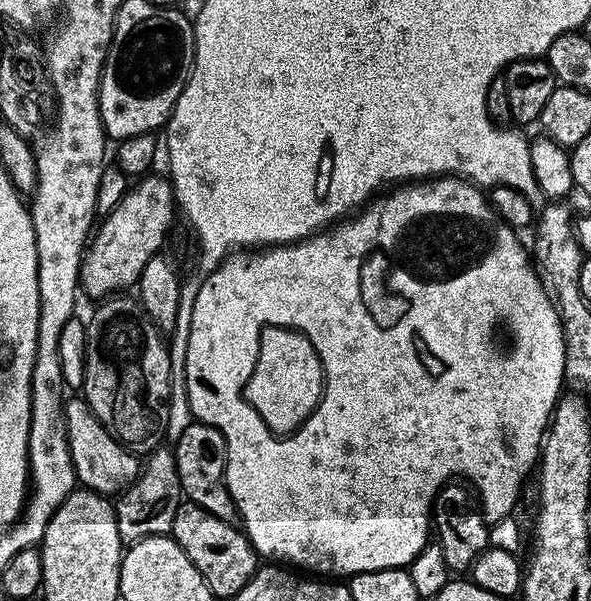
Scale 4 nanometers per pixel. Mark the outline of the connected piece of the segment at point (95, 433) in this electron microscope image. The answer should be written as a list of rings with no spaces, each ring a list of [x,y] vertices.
[[[79,396],[68,397],[63,404],[63,428],[67,432],[67,447],[75,465],[75,477],[86,489],[104,496],[115,496],[127,489],[139,476],[140,459],[130,454],[128,447],[103,427],[101,420]]]

